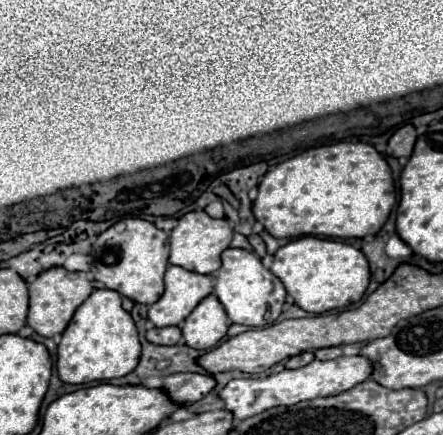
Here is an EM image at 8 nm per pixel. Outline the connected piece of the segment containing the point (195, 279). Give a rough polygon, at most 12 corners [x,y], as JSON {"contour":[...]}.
{"contour":[[169,265],[149,305],[155,327],[181,325],[211,293],[211,277]]}

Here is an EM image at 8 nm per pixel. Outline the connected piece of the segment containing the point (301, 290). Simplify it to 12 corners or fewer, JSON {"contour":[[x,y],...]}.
{"contour":[[301,237],[271,273],[315,315],[361,301],[371,277],[359,249]]}

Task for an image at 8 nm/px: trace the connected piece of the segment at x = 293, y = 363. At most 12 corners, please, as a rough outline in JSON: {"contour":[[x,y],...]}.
{"contour":[[311,351],[295,355],[285,361],[287,369],[309,365],[315,355]]}

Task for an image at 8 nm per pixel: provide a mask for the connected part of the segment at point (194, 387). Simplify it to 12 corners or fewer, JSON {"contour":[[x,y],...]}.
{"contour":[[201,373],[165,377],[165,391],[177,403],[197,403],[217,381]]}

